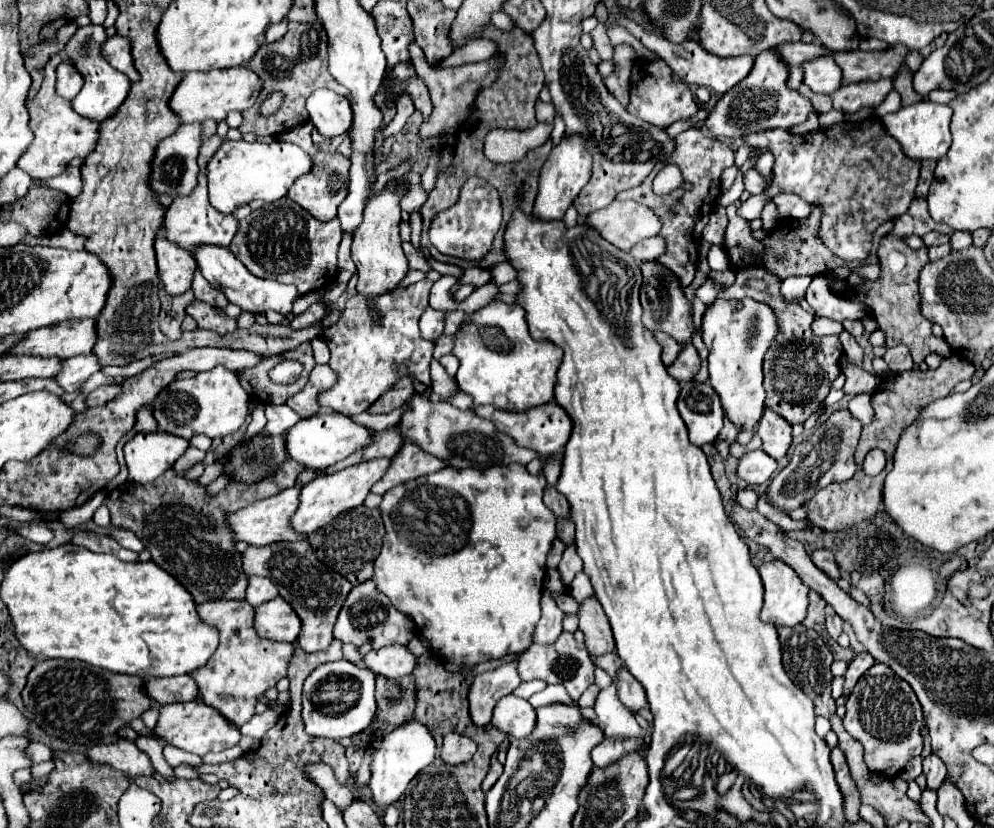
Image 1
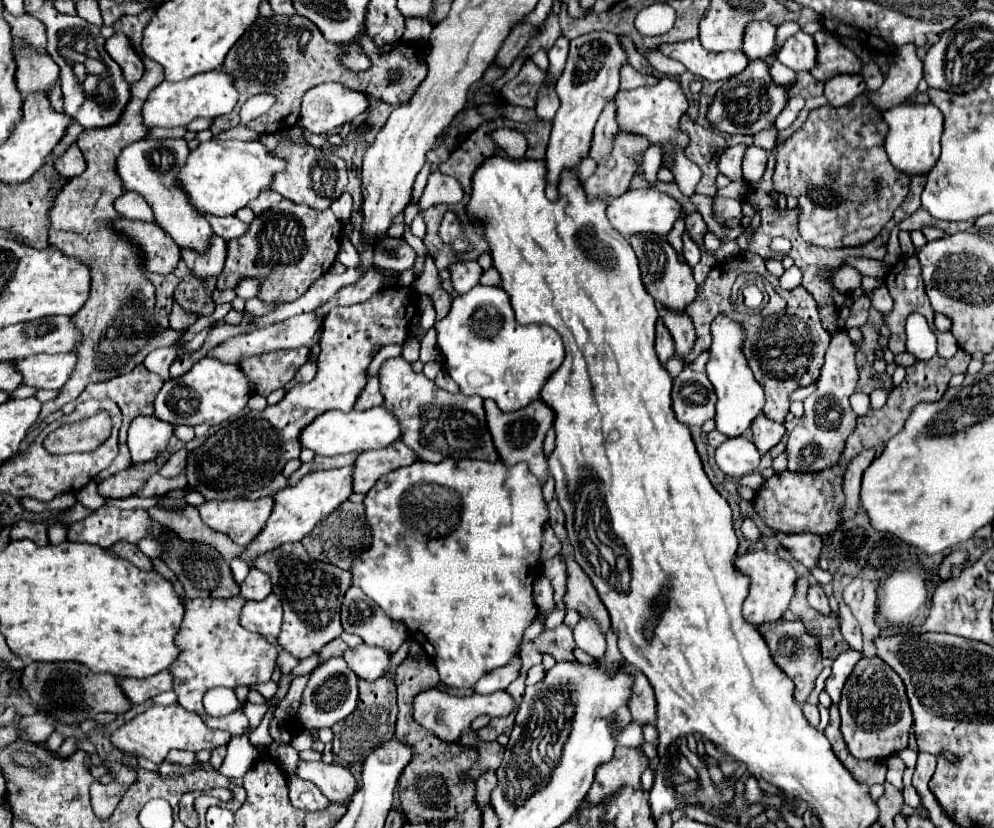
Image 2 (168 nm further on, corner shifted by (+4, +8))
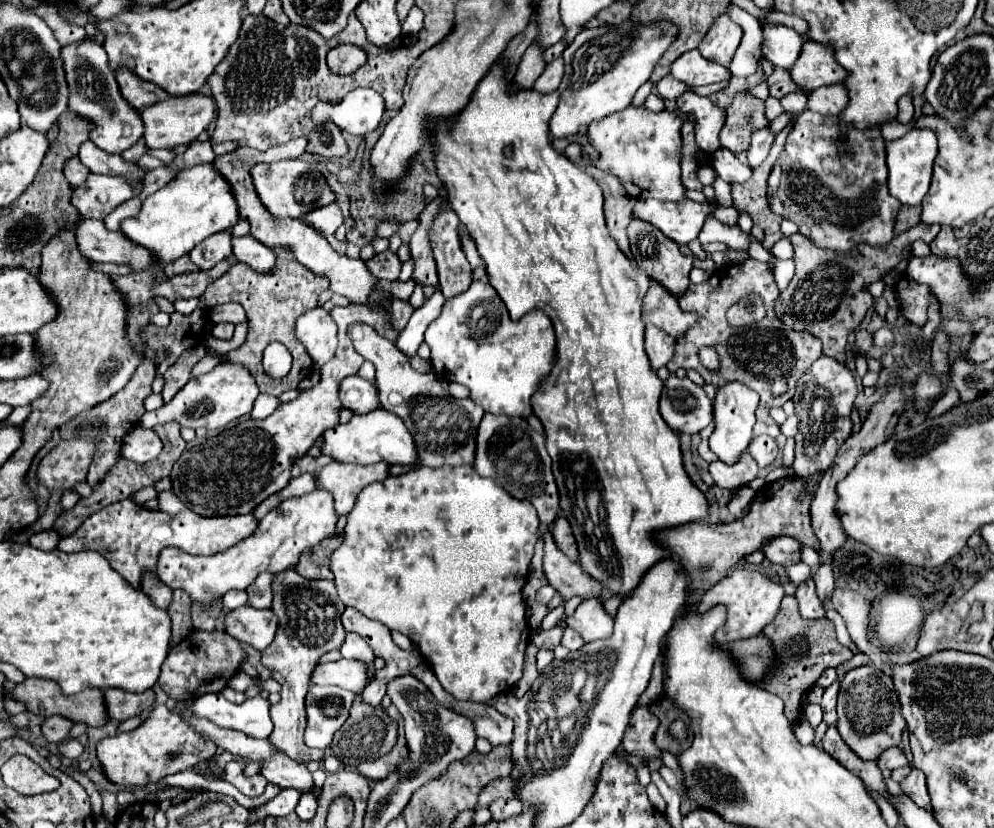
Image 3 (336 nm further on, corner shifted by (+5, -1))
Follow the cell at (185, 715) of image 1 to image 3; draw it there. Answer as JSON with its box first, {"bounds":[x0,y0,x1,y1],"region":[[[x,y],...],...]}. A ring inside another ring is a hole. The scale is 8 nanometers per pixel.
{"bounds":[97,705,217,785],"region":[[[157,705],[151,715],[129,733],[117,733],[97,743],[97,757],[109,777],[109,781],[123,785],[143,785],[159,781],[171,773],[193,769],[201,761],[207,761],[217,753],[217,745],[197,737],[193,729],[183,725],[177,713],[169,713],[165,705]]]}

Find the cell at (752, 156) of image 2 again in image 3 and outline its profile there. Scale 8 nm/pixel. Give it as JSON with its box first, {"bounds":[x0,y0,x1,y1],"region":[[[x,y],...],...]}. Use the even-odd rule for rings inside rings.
{"bounds":[747,127,775,169],"region":[[[769,127],[759,129],[759,133],[753,135],[751,147],[747,149],[747,161],[749,161],[749,167],[751,167],[751,169],[759,167],[759,165],[767,159],[773,141],[775,141],[775,135],[769,131]]]}

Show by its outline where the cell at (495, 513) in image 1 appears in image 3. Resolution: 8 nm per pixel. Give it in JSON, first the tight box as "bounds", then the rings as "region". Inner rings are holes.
{"bounds":[331,466,539,703],"region":[[[443,466],[435,469],[421,467],[399,477],[387,477],[381,483],[371,483],[359,493],[357,505],[347,515],[345,541],[331,557],[331,571],[335,575],[341,601],[347,607],[359,609],[365,617],[387,625],[391,631],[399,631],[405,637],[409,637],[419,647],[427,665],[437,675],[439,683],[447,693],[451,693],[459,701],[485,703],[493,699],[497,693],[509,691],[521,679],[525,647],[529,643],[529,625],[525,619],[527,605],[523,599],[523,585],[529,579],[527,575],[533,559],[533,545],[537,541],[537,531],[539,531],[539,517],[533,505],[529,505],[529,501],[511,497],[501,489],[501,485],[497,485],[493,479],[481,477],[473,467]]]}

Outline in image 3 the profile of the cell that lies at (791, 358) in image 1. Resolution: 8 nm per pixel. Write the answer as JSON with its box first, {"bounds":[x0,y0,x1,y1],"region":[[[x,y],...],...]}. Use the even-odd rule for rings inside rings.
{"bounds":[667,259,821,437],"region":[[[747,259],[745,263],[733,263],[729,267],[721,267],[717,269],[705,283],[699,285],[691,285],[689,293],[685,293],[685,297],[681,297],[679,307],[683,311],[699,311],[701,321],[689,329],[689,333],[685,333],[685,337],[681,337],[681,341],[675,343],[675,357],[669,361],[667,369],[671,373],[675,373],[677,369],[695,369],[701,373],[701,377],[707,383],[713,383],[717,387],[717,381],[741,381],[747,387],[755,389],[761,397],[759,401],[759,409],[757,409],[757,425],[753,429],[753,435],[769,435],[769,437],[777,437],[781,431],[775,425],[775,421],[769,417],[769,407],[773,405],[773,395],[769,385],[773,385],[773,377],[785,377],[787,381],[787,389],[789,393],[793,393],[791,389],[797,385],[797,377],[803,377],[811,365],[815,363],[815,359],[821,357],[821,341],[809,333],[809,331],[789,331],[785,325],[781,325],[781,321],[775,317],[773,309],[769,309],[767,317],[751,327],[731,327],[725,319],[725,313],[732,305],[742,298],[750,296],[752,293],[759,293],[765,301],[765,305],[775,305],[779,293],[775,291],[775,281],[773,275],[767,271],[767,265],[755,259]],[[701,347],[713,347],[719,355],[719,369],[711,371],[707,369],[701,361],[699,361],[699,349]]]}

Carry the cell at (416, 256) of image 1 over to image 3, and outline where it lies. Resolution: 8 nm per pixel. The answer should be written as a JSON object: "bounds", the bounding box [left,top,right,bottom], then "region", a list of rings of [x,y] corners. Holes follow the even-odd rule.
{"bounds":[367,251,401,281],"region":[[[383,251],[371,257],[367,263],[367,269],[377,277],[377,279],[387,279],[387,281],[397,281],[401,273],[401,261],[397,253],[393,251]]]}

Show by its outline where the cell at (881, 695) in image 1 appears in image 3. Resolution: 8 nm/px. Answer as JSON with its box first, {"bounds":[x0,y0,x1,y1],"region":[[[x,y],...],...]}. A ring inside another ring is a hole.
{"bounds":[837,667,907,761],"region":[[[855,667],[845,675],[839,691],[837,715],[837,729],[843,741],[863,761],[875,761],[885,749],[899,747],[901,733],[907,727],[891,677],[871,667]]]}

